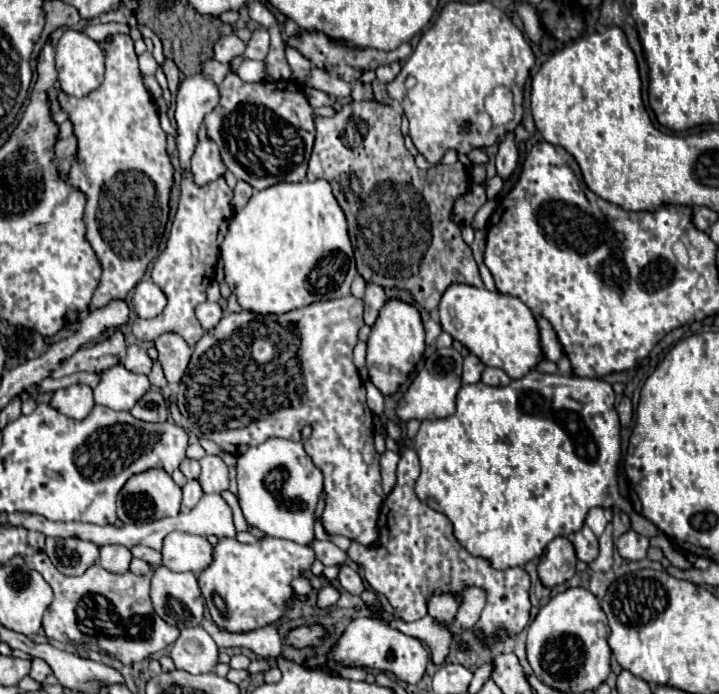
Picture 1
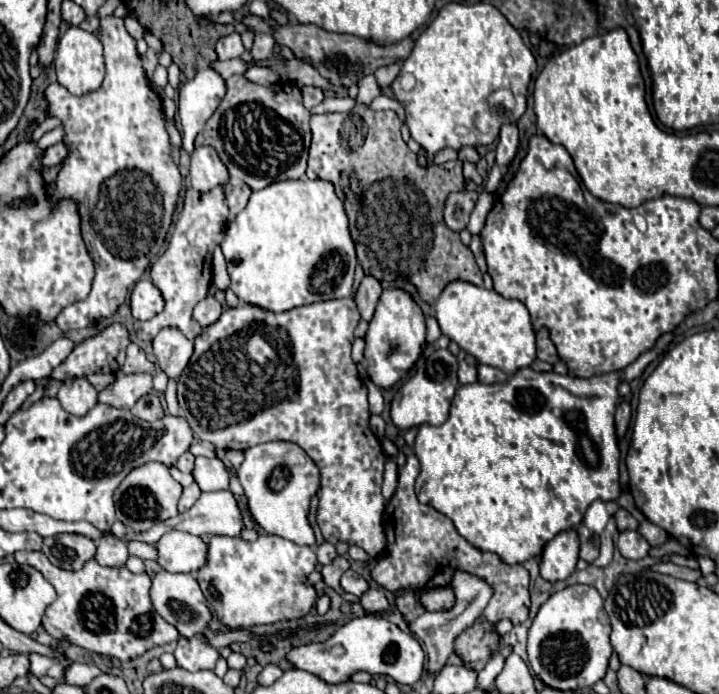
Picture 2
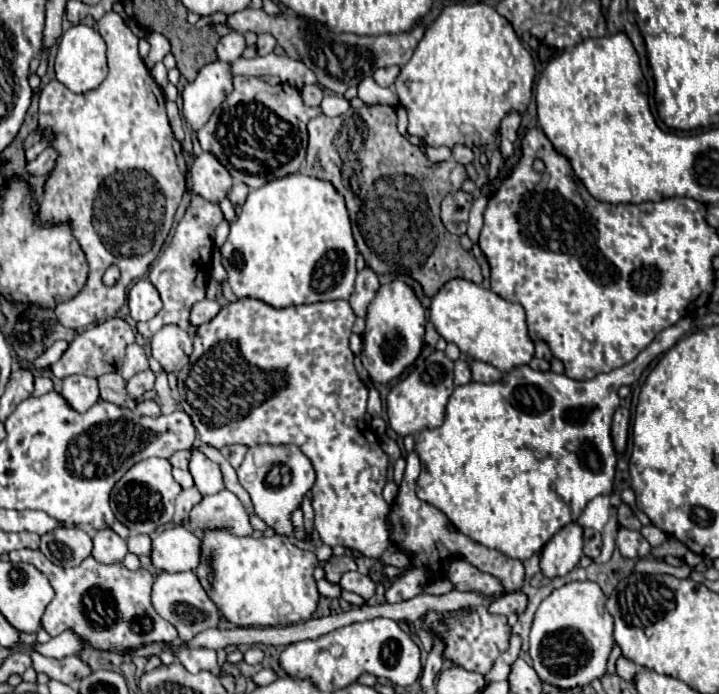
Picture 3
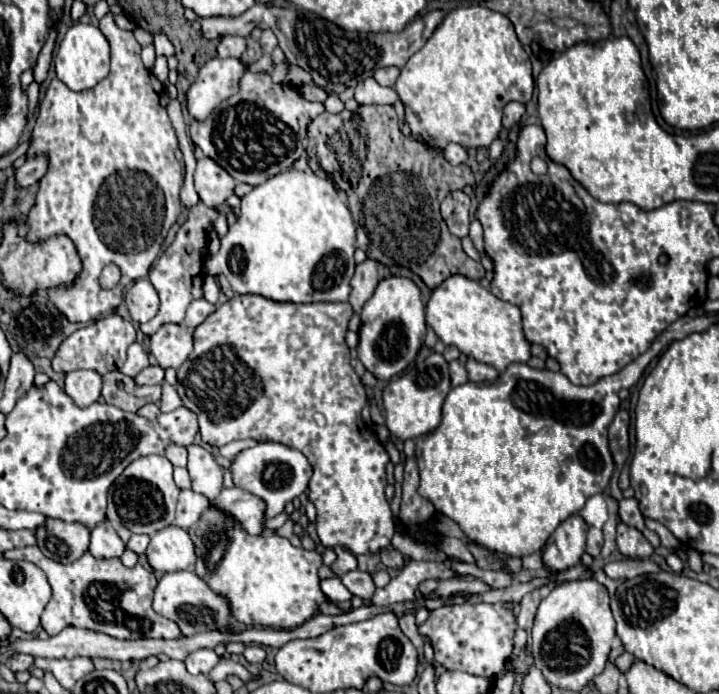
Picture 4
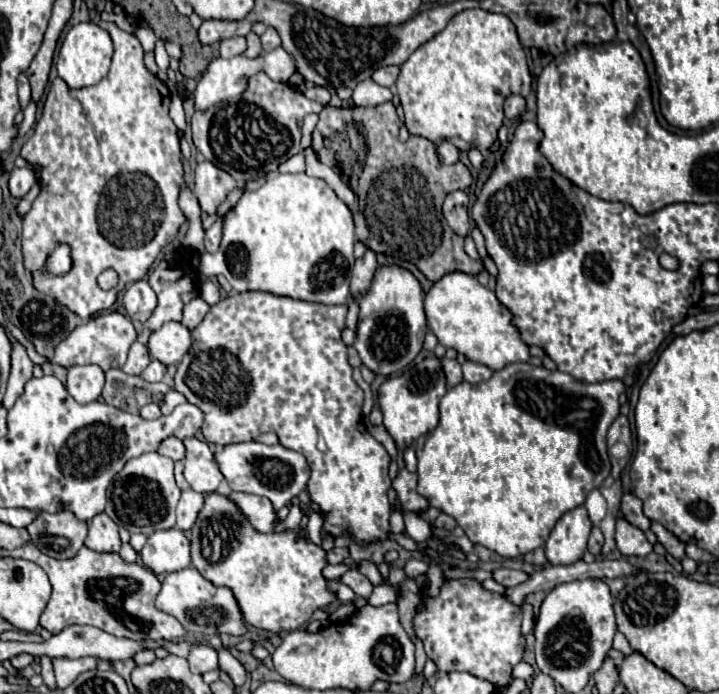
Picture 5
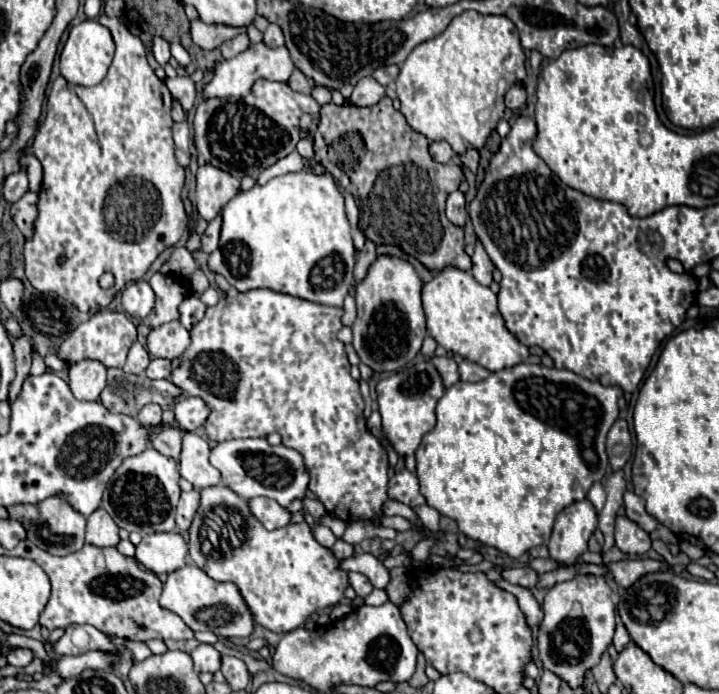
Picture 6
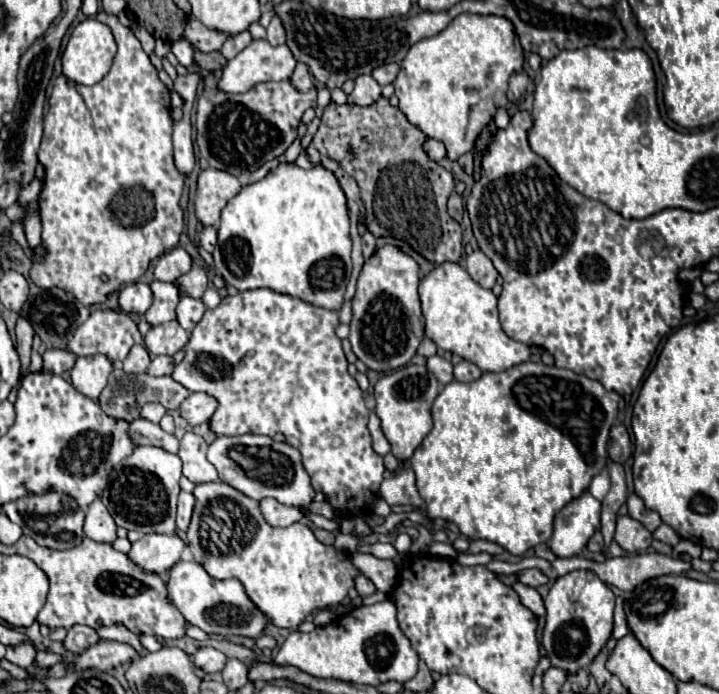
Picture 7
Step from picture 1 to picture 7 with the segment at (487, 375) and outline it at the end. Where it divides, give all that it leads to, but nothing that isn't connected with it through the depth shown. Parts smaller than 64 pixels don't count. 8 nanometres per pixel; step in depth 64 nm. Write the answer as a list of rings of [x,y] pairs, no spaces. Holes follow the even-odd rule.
[[[462,360],[462,362],[458,362],[458,364],[454,366],[454,378],[456,378],[458,382],[472,382],[472,380],[476,380],[480,374],[482,374],[482,370],[480,370],[476,364],[468,362],[468,360]]]

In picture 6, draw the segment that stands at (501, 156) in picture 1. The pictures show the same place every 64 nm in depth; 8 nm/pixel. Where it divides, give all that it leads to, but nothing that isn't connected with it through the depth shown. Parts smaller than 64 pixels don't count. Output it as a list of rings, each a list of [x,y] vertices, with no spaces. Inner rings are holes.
[[[520,82],[512,84],[512,88],[506,92],[506,108],[520,110],[526,104],[526,90]]]

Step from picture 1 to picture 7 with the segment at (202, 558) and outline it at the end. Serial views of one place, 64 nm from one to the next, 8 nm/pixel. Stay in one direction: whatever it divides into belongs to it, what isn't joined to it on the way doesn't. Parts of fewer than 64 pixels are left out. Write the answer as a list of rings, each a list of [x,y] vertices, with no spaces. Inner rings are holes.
[[[146,534],[140,540],[132,542],[128,558],[146,572],[162,574],[180,560],[182,548],[184,542],[178,536]]]

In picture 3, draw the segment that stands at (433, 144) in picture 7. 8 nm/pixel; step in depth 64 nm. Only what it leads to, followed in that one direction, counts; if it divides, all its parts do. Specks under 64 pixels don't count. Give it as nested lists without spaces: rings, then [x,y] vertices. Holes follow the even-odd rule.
[[[456,144],[456,146],[452,146],[452,158],[456,162],[460,162],[460,164],[470,164],[472,158],[474,158],[474,154],[472,154],[470,148],[466,148],[462,144]]]

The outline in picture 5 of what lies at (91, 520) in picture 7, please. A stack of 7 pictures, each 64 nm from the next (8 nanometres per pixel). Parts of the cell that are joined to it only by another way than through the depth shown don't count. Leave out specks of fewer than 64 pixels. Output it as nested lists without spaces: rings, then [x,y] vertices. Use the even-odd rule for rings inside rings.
[[[108,514],[94,516],[88,522],[88,538],[86,546],[96,550],[96,552],[118,552],[120,550],[120,536],[118,536],[118,526]]]

